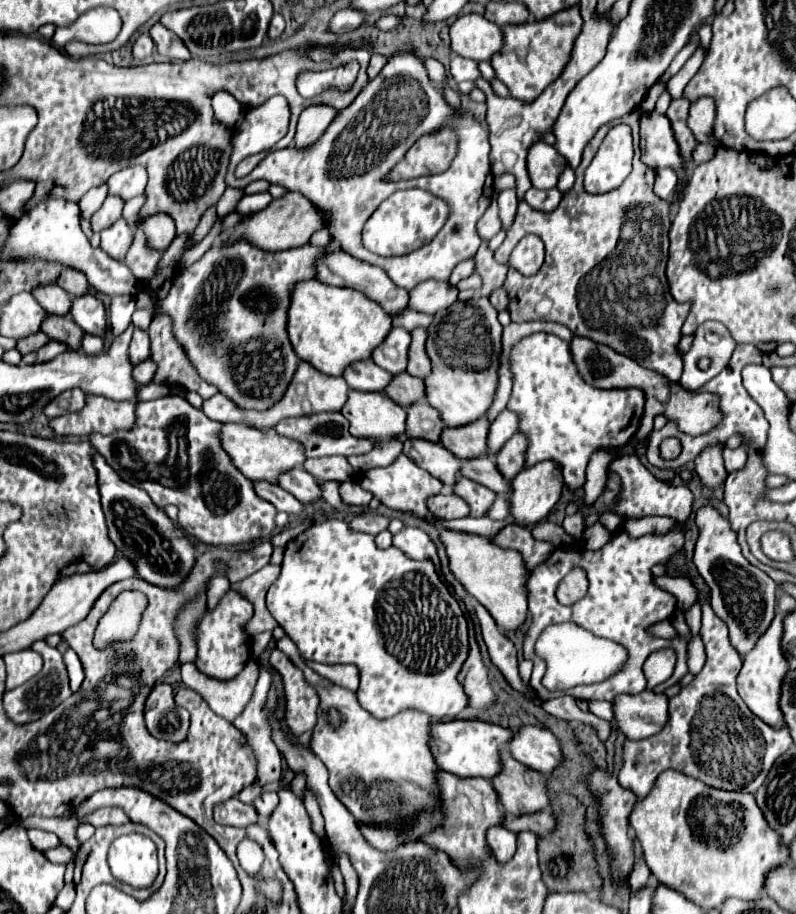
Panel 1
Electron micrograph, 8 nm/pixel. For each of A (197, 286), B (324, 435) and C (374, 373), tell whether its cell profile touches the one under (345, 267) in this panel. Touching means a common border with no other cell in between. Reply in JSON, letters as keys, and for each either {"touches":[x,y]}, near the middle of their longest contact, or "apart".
{"A":{"touches":[317,259]},"B":"apart","C":"apart"}

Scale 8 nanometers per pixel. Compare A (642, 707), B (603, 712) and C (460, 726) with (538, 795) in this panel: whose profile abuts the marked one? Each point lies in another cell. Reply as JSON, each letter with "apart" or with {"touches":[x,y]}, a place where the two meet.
{"A":"apart","B":"apart","C":{"touches":[499,762]}}

